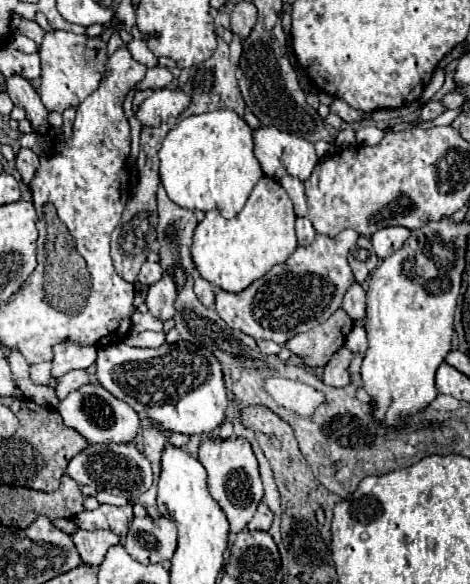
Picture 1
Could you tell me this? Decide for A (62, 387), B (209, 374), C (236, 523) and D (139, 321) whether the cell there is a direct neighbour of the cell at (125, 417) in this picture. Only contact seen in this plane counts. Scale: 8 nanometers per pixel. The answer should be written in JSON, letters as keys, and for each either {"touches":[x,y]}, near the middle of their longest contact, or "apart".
{"A":{"touches":[74,389]},"B":{"touches":[120,399]},"C":"apart","D":"apart"}

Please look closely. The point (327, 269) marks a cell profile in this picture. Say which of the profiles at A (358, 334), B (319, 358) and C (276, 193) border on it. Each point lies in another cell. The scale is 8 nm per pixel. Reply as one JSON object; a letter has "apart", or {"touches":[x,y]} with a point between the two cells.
{"A":"apart","B":{"touches":[311,327]},"C":{"touches":[258,278]}}

